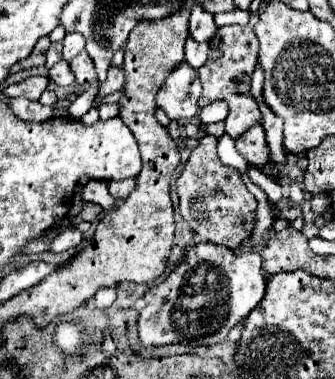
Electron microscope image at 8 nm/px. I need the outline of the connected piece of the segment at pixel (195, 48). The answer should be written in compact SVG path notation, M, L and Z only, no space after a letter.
M186 38L186 62L192 66L192 68L200 68L204 62L206 62L206 56L208 56L208 44L204 42L196 42L194 38Z

